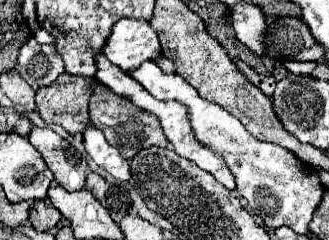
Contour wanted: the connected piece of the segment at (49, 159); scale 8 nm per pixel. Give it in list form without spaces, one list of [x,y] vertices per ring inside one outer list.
[[[33,128],[29,142],[41,152],[45,164],[65,190],[81,190],[87,176],[87,160],[51,128]]]

